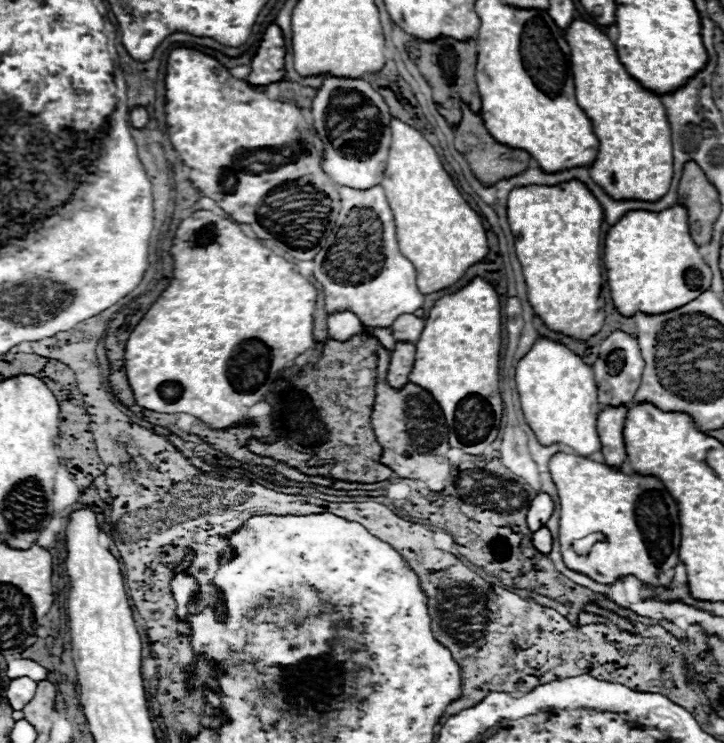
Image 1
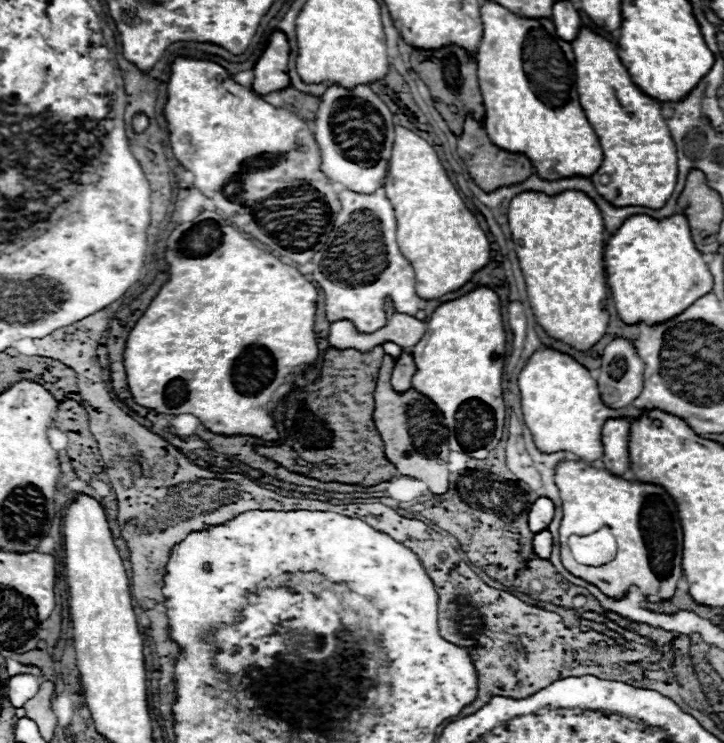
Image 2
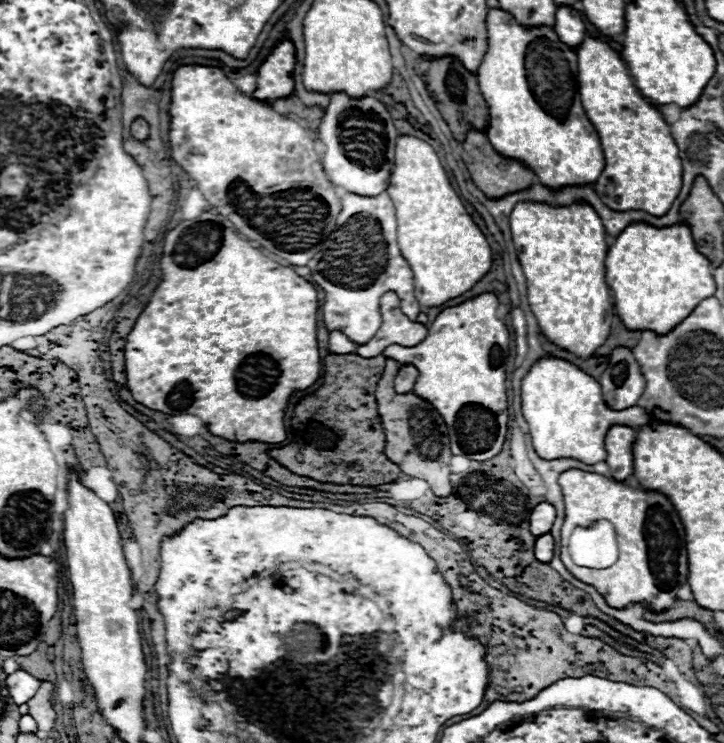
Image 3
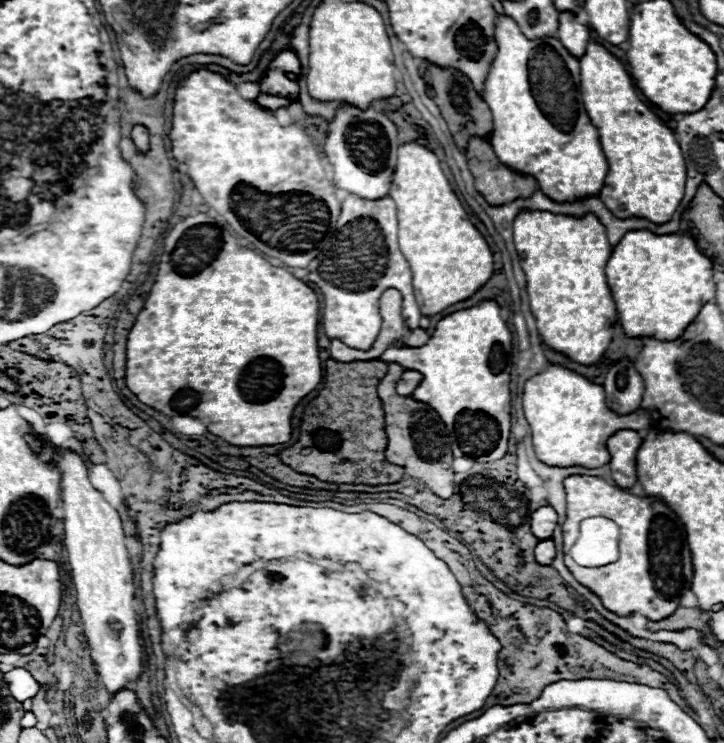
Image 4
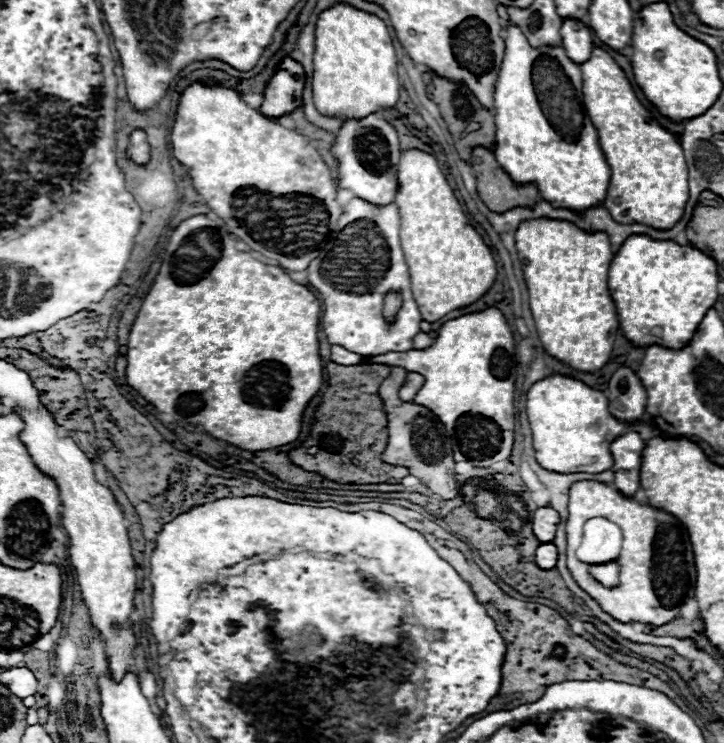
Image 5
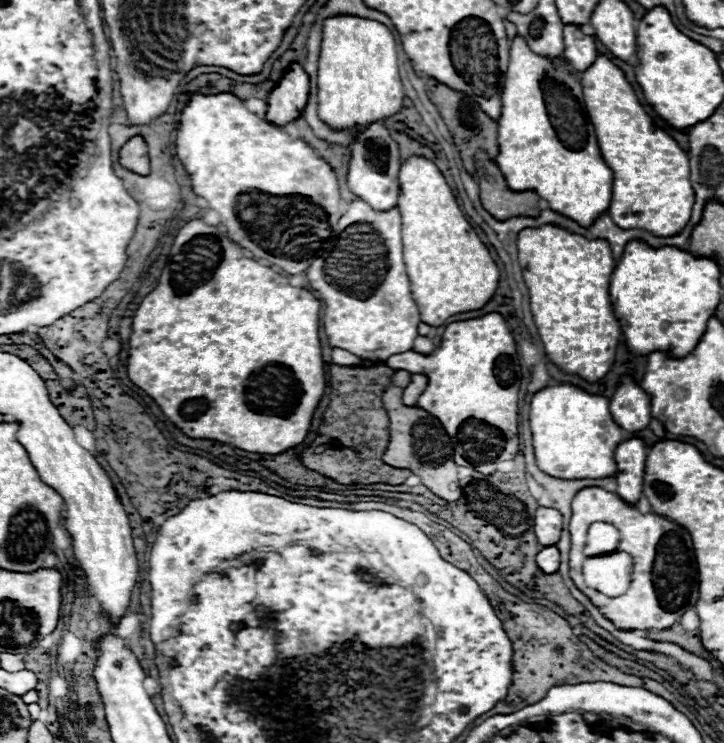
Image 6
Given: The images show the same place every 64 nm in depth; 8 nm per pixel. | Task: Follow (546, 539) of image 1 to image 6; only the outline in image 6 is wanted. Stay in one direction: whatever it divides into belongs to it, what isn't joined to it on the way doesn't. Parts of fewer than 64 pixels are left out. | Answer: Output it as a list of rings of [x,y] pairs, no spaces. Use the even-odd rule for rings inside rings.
[[[544,546],[540,550],[540,554],[536,556],[536,564],[540,566],[540,570],[544,570],[546,574],[552,574],[558,570],[560,566],[560,552],[556,546]]]

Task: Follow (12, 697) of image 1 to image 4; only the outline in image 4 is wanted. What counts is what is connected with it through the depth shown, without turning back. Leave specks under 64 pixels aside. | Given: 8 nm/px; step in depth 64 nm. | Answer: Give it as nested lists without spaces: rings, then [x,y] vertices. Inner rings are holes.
[[[14,668],[12,672],[6,672],[4,674],[4,682],[8,684],[10,694],[18,702],[34,698],[38,694],[38,688],[40,688],[40,682],[36,682],[32,678],[32,674],[28,670],[24,670],[24,668]]]

